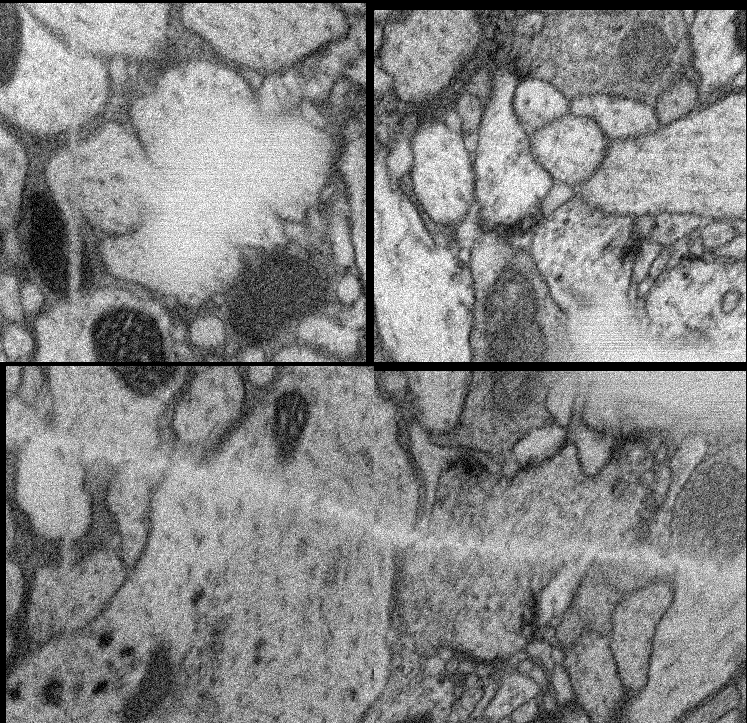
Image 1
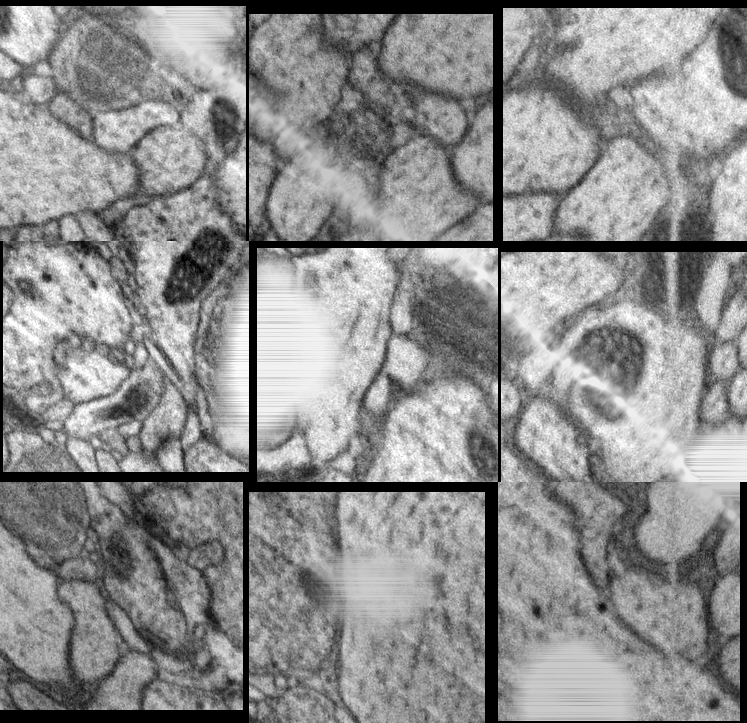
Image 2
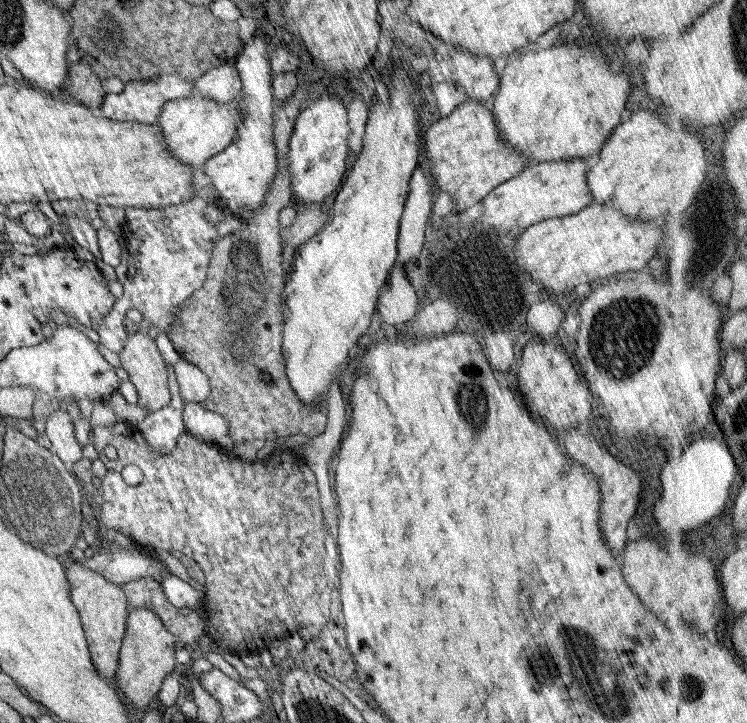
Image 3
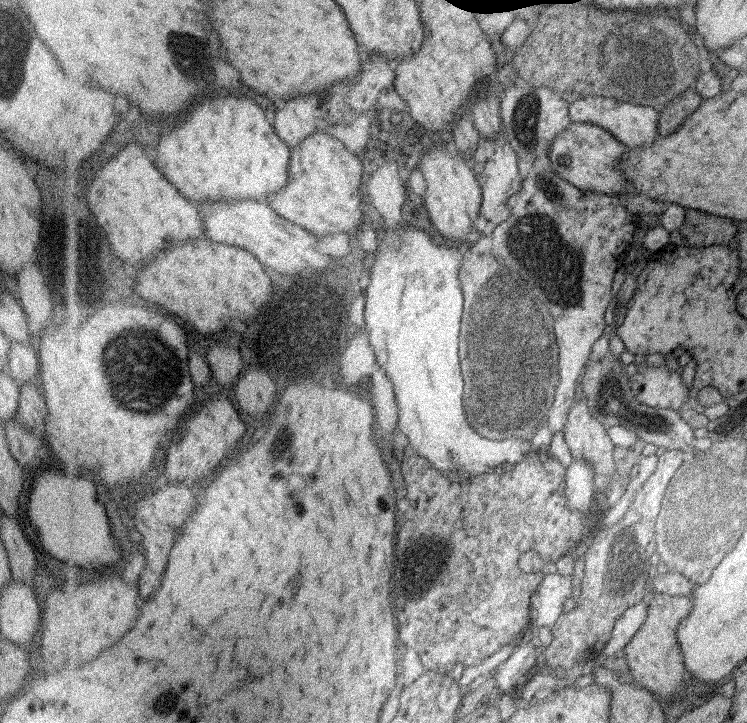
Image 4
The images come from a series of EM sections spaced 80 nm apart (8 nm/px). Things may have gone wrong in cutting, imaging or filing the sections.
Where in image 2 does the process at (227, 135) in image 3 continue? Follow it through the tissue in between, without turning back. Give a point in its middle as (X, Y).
(170, 160)

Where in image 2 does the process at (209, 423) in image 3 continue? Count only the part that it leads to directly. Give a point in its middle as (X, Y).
(343, 297)

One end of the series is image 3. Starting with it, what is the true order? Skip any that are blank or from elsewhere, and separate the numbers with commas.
3, 1, 2, 4

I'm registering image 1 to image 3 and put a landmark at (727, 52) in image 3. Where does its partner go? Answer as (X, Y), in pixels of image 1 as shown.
(21, 57)

